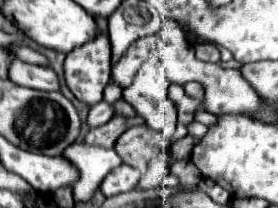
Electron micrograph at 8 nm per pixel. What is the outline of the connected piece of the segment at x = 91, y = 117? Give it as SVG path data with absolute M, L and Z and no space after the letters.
M100 101L94 107L90 107L88 117L86 117L86 123L88 123L90 129L94 129L94 127L100 127L100 125L108 123L112 119L112 115L114 115L114 107L110 107L108 103Z

